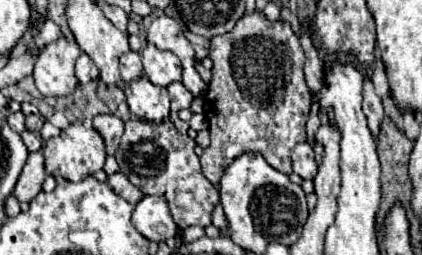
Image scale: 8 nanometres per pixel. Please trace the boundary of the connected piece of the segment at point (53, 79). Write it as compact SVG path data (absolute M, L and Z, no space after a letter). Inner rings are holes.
M58 38L48 44L34 66L34 82L42 96L68 96L76 90L78 80L74 76L74 62L80 56L76 42L68 38Z

